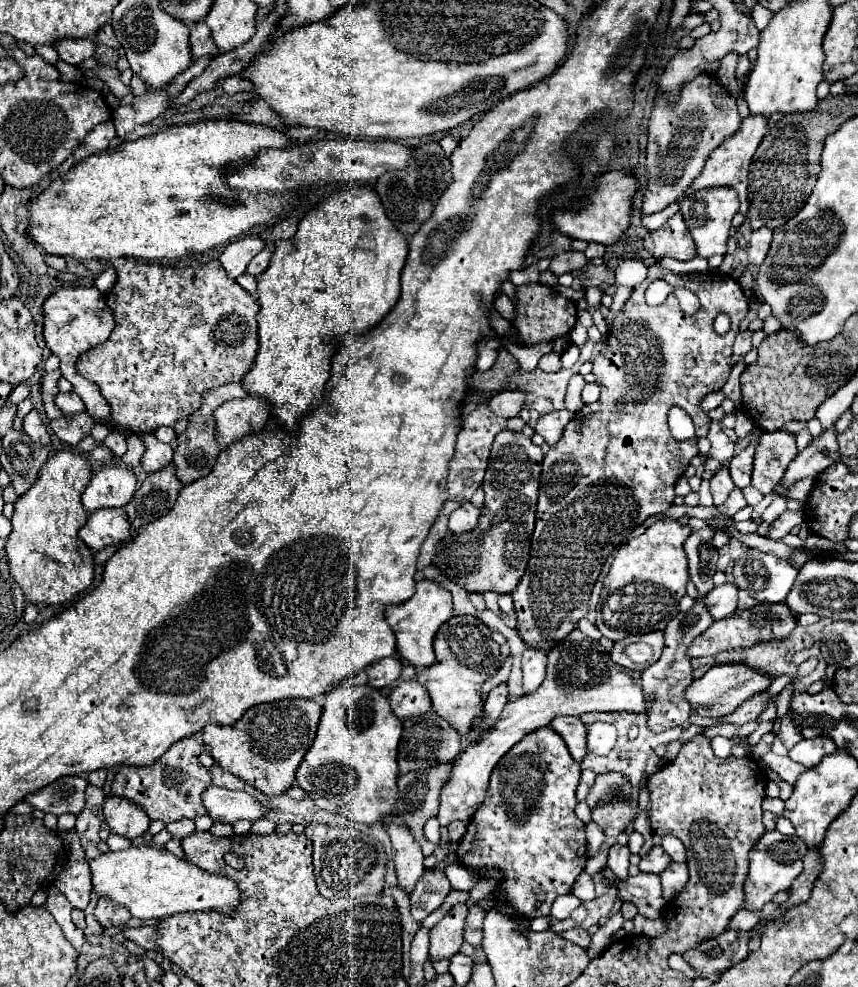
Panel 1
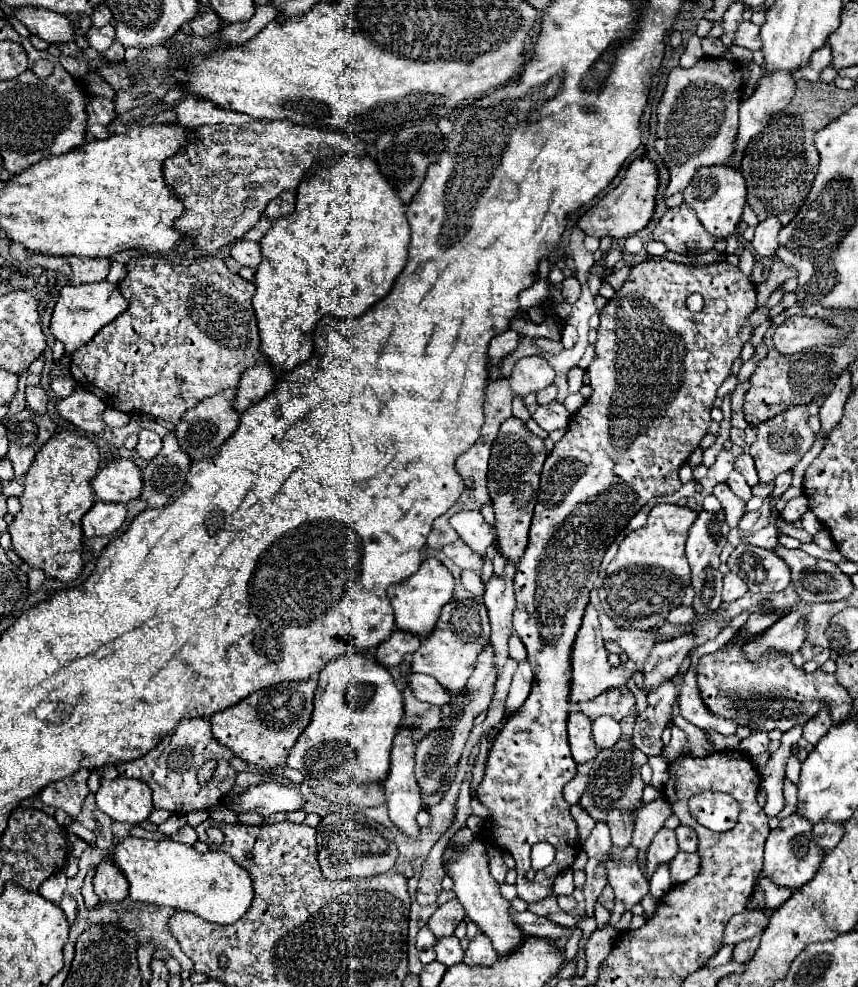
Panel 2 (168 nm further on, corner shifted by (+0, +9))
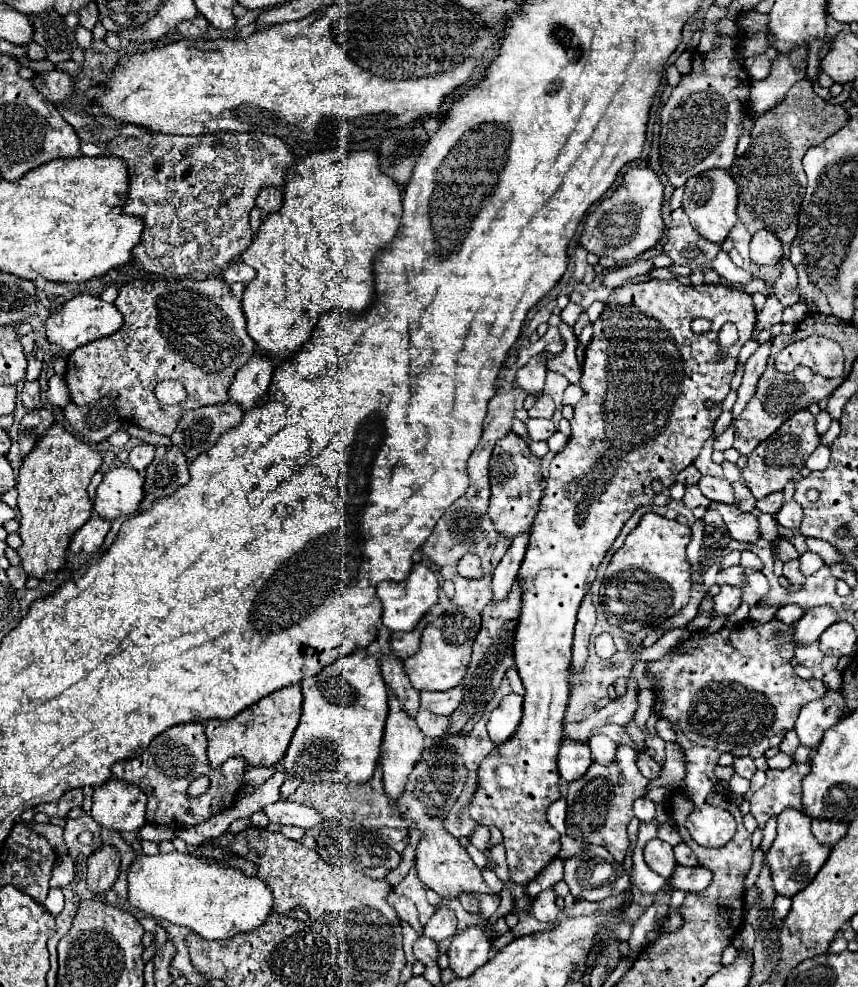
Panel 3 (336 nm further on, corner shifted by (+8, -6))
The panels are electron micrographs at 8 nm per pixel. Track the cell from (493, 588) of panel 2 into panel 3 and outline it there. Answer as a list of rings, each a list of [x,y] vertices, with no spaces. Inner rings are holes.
[[[528,533],[526,535],[518,535],[514,539],[514,543],[510,545],[510,549],[506,551],[506,555],[502,557],[502,561],[498,563],[498,567],[494,569],[492,583],[490,583],[490,587],[492,587],[492,603],[494,601],[500,603],[510,593],[510,587],[516,581],[522,557],[526,553],[526,545],[528,545]]]

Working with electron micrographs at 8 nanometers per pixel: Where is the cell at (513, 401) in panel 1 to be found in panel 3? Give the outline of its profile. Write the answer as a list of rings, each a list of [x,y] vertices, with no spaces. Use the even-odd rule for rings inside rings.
[[[536,355],[524,367],[518,369],[514,385],[526,393],[540,395],[544,389],[544,377],[546,377],[546,359],[542,355]]]

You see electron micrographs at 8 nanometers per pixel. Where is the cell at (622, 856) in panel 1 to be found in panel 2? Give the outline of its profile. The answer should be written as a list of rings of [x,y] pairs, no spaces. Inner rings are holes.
[[[620,740],[612,748],[600,750],[588,772],[588,786],[580,798],[580,806],[592,818],[604,818],[604,822],[610,826],[614,846],[630,846],[634,830],[632,812],[636,812],[642,806],[642,790],[646,788],[646,784],[640,778],[640,768],[646,762],[648,758],[638,748],[634,748],[632,742]]]

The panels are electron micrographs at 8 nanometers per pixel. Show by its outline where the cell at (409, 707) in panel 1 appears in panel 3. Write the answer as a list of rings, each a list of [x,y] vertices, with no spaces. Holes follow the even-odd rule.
[[[454,687],[446,693],[420,693],[420,705],[428,711],[434,711],[434,715],[450,715],[454,707],[458,707],[462,701],[462,687]]]

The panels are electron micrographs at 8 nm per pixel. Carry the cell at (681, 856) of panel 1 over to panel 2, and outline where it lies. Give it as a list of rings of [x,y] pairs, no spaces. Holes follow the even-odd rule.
[[[678,826],[676,828],[676,838],[678,838],[678,846],[684,852],[696,852],[698,850],[698,838],[696,832],[688,826]]]

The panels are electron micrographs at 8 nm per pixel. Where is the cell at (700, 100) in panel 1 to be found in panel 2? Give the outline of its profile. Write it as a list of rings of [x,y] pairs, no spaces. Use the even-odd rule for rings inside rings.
[[[702,58],[692,68],[678,66],[670,72],[666,92],[658,104],[656,132],[656,152],[670,172],[666,196],[682,192],[698,168],[728,164],[736,150],[742,84],[740,62],[726,58]]]

